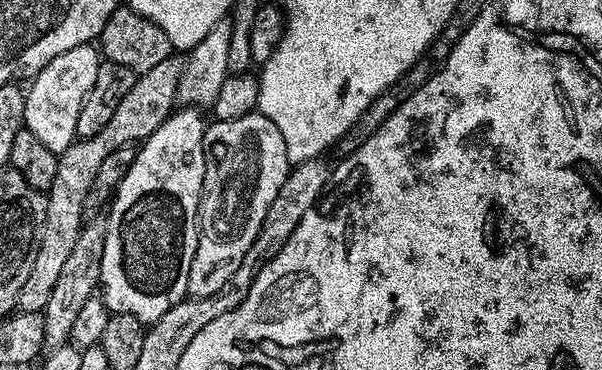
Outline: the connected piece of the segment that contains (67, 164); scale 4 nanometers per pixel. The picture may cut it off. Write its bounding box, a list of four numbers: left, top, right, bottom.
[17,55,185,313]

